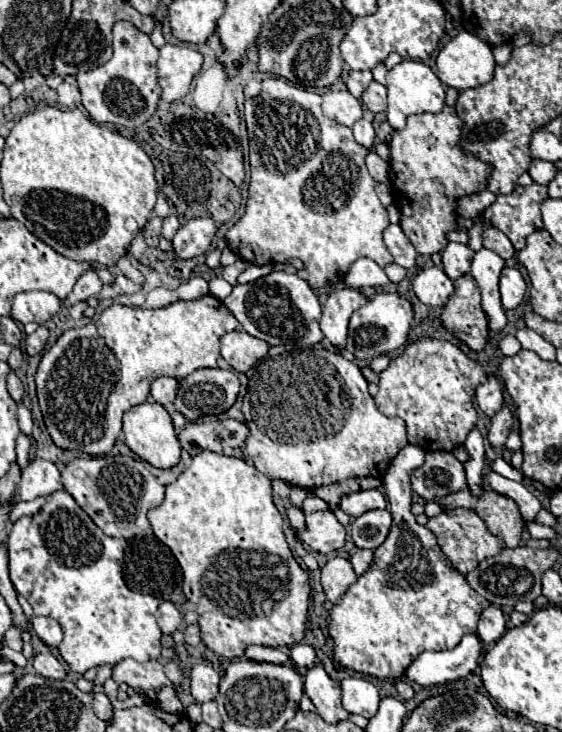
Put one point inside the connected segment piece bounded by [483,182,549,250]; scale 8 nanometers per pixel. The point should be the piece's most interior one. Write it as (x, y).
(517, 214)

